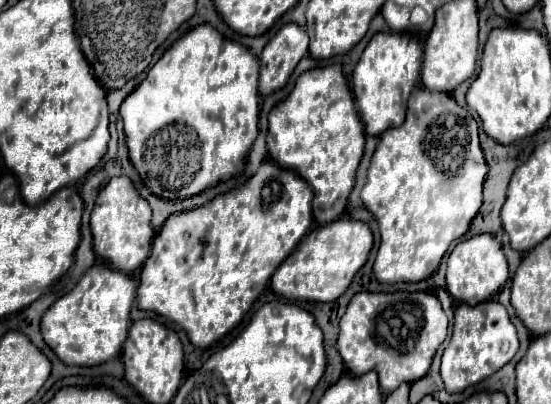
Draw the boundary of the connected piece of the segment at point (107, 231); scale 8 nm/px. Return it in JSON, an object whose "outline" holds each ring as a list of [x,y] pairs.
{"outline":[[[113,177],[97,195],[95,209],[91,213],[91,233],[93,233],[93,251],[99,259],[109,263],[121,273],[133,273],[143,267],[151,251],[153,227],[151,227],[151,207],[137,193],[129,177]]]}

